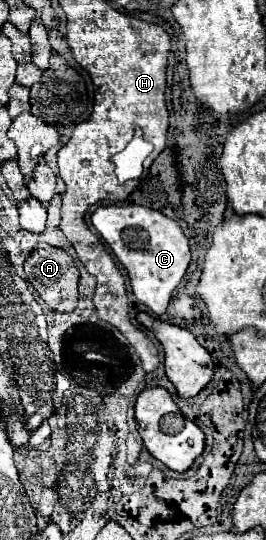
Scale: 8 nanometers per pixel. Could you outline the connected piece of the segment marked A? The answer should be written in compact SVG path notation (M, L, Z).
M39 242L25 262L25 274L27 274L27 280L31 282L31 286L35 288L35 292L39 294L39 298L51 310L57 310L57 312L73 312L75 310L79 270L77 270L73 258L65 250L49 246L45 242Z

